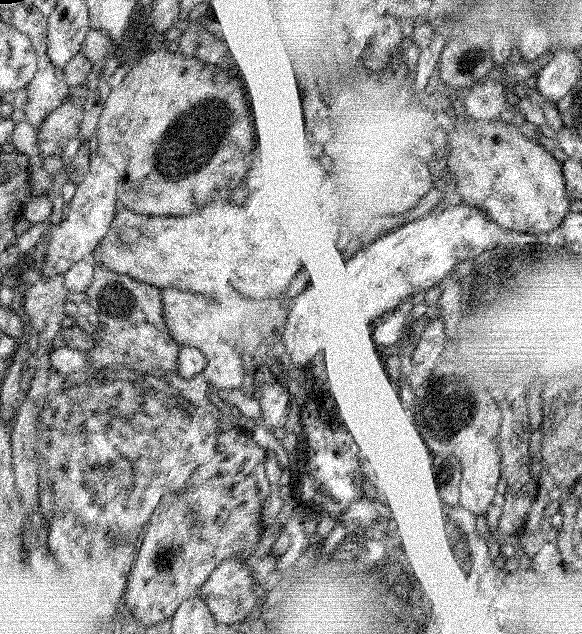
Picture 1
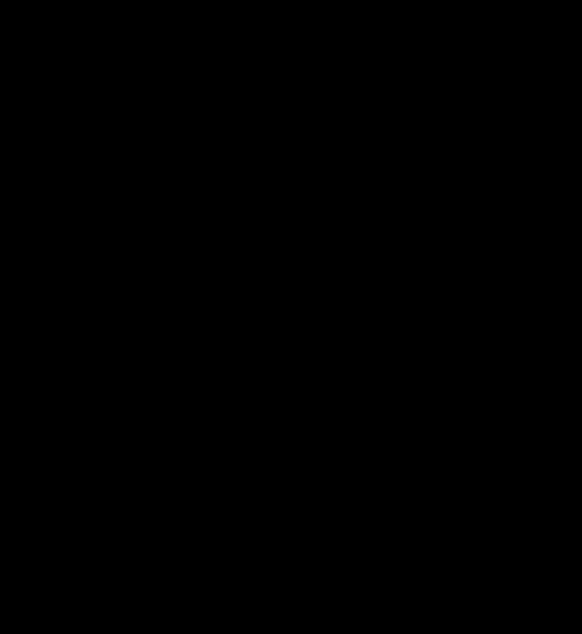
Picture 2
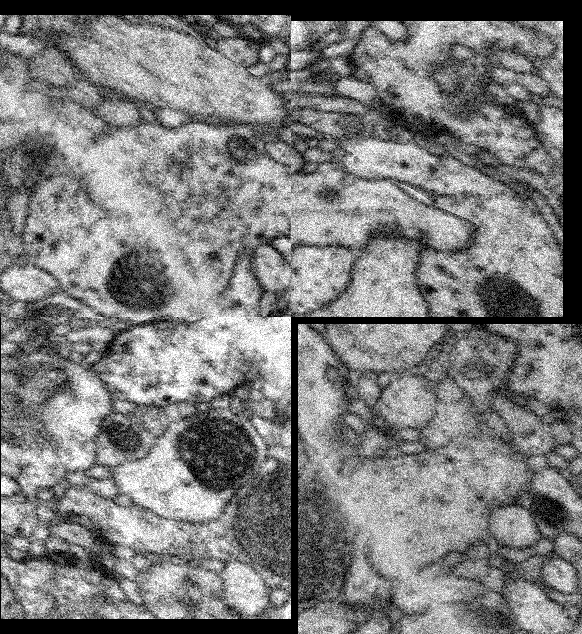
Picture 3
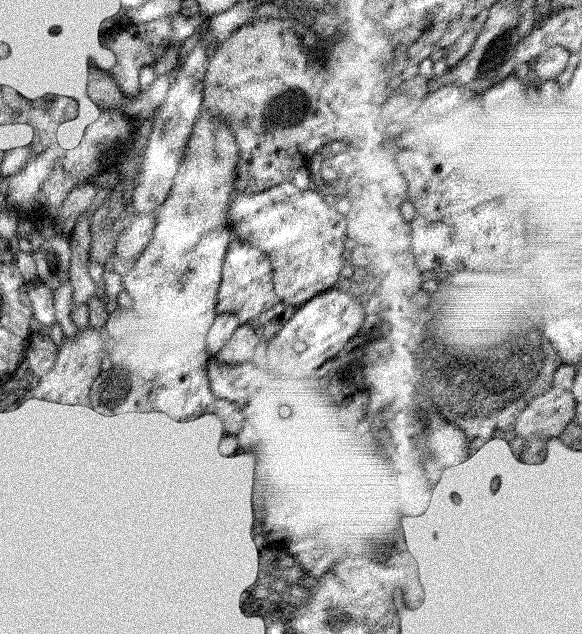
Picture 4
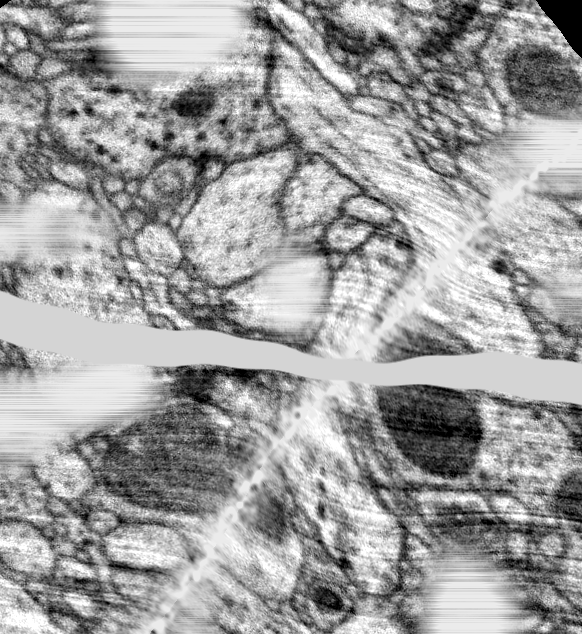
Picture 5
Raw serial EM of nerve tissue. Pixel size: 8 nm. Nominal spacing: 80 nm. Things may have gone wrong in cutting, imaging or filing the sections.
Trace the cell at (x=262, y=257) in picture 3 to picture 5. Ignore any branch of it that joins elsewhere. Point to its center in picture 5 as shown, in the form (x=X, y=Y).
(x=344, y=234)

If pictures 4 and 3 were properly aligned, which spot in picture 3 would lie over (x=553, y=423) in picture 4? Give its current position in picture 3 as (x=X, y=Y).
(x=233, y=601)

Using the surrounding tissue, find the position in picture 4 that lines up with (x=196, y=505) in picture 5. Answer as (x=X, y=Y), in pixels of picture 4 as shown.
(x=488, y=409)

